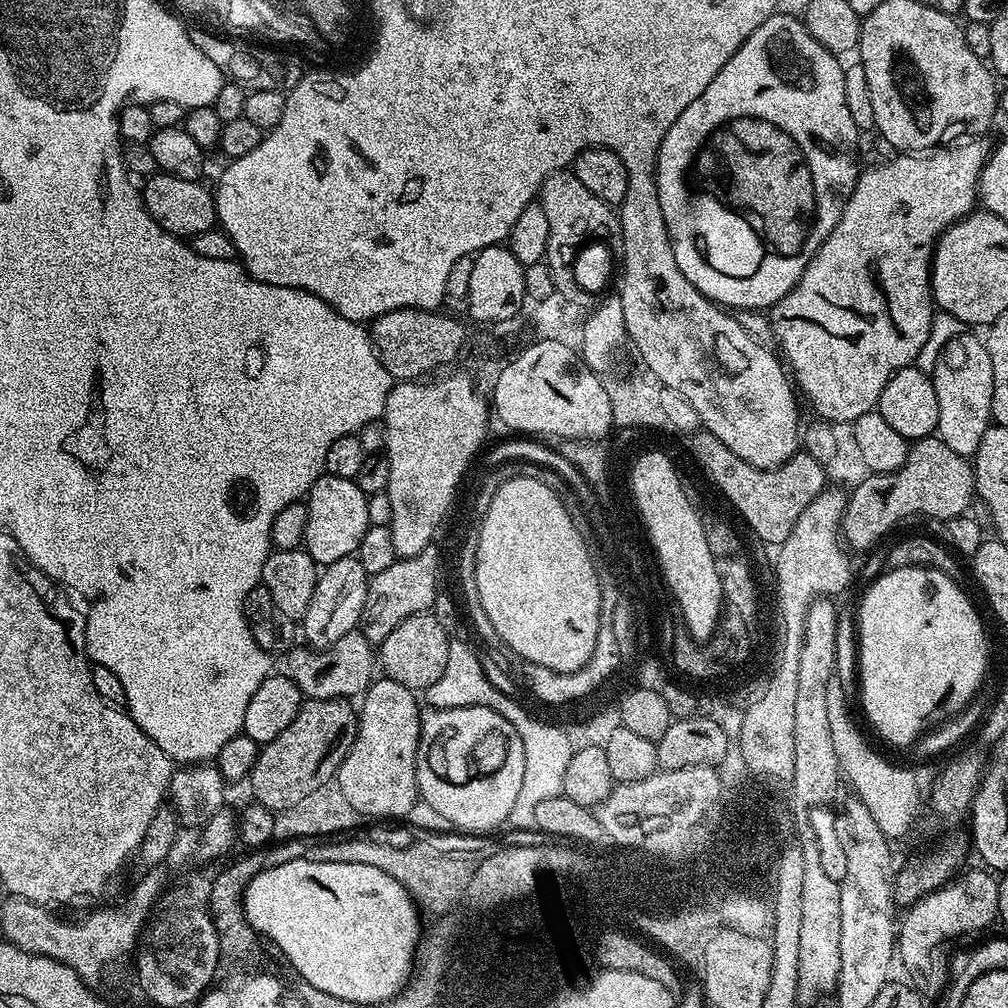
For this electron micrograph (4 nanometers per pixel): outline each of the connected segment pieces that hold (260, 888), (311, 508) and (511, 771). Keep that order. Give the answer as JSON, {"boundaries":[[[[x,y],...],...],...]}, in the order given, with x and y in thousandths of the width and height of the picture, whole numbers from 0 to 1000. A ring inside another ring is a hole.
{"boundaries":[[[[295,851],[258,865],[242,881],[242,906],[250,922],[273,937],[278,941],[278,945],[292,958],[292,962],[296,962],[296,966],[300,966],[300,970],[304,970],[304,974],[308,974],[308,978],[315,978],[315,982],[323,982],[323,986],[327,986],[331,990],[346,992],[350,998],[357,998],[357,996],[378,998],[383,993],[391,991],[404,979],[410,967],[413,934],[419,924],[417,909],[413,903],[415,904],[415,901],[409,888],[396,874],[373,859],[359,858],[355,855],[312,855]]],[[[324,470],[317,471],[310,480],[304,493],[306,513],[304,514],[304,530],[300,541],[301,547],[308,550],[308,554],[315,562],[324,562],[335,558],[339,554],[350,551],[359,538],[359,530],[365,525],[365,493],[352,478],[352,475],[344,476]]],[[[458,700],[457,702],[431,702],[420,707],[417,716],[417,739],[413,741],[413,785],[416,793],[421,794],[441,813],[452,821],[457,821],[461,827],[484,827],[487,821],[504,817],[504,809],[513,795],[514,784],[518,782],[518,772],[522,768],[522,744],[518,744],[518,732],[514,724],[498,708],[486,704],[482,700]]]]}

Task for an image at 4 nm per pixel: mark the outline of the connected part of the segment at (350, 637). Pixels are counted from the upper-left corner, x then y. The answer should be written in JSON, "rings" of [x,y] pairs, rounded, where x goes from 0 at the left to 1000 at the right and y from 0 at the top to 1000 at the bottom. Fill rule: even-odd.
{"rings":[[[354,625],[343,629],[328,643],[314,645],[309,641],[298,642],[291,642],[290,646],[285,648],[284,667],[298,682],[302,692],[345,694],[365,686],[365,681],[371,674],[371,643],[361,632],[360,626]]]}

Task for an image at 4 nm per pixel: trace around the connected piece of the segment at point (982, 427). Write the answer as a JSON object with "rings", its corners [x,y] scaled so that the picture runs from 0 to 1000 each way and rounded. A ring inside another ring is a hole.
{"rings":[[[962,329],[948,332],[936,345],[923,372],[931,396],[930,432],[945,448],[959,453],[967,451],[975,431],[984,419],[985,357],[977,338]]]}

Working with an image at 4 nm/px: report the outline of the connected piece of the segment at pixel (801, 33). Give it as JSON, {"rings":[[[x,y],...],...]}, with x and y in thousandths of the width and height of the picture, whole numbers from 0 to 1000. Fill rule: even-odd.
{"rings":[[[771,14],[760,18],[740,42],[708,73],[708,81],[673,113],[673,121],[665,125],[661,137],[655,142],[655,152],[651,155],[651,188],[653,200],[657,204],[657,216],[661,216],[661,228],[667,241],[669,260],[673,260],[673,268],[681,272],[681,276],[696,291],[701,298],[722,308],[736,306],[764,308],[796,276],[800,264],[808,256],[810,249],[819,240],[823,228],[831,224],[831,216],[835,216],[835,208],[843,196],[853,174],[854,164],[849,164],[849,142],[853,139],[853,131],[849,128],[849,119],[845,116],[845,107],[841,104],[841,87],[837,84],[837,67],[834,57],[828,56],[812,38],[804,34],[797,19],[789,15]]]}

